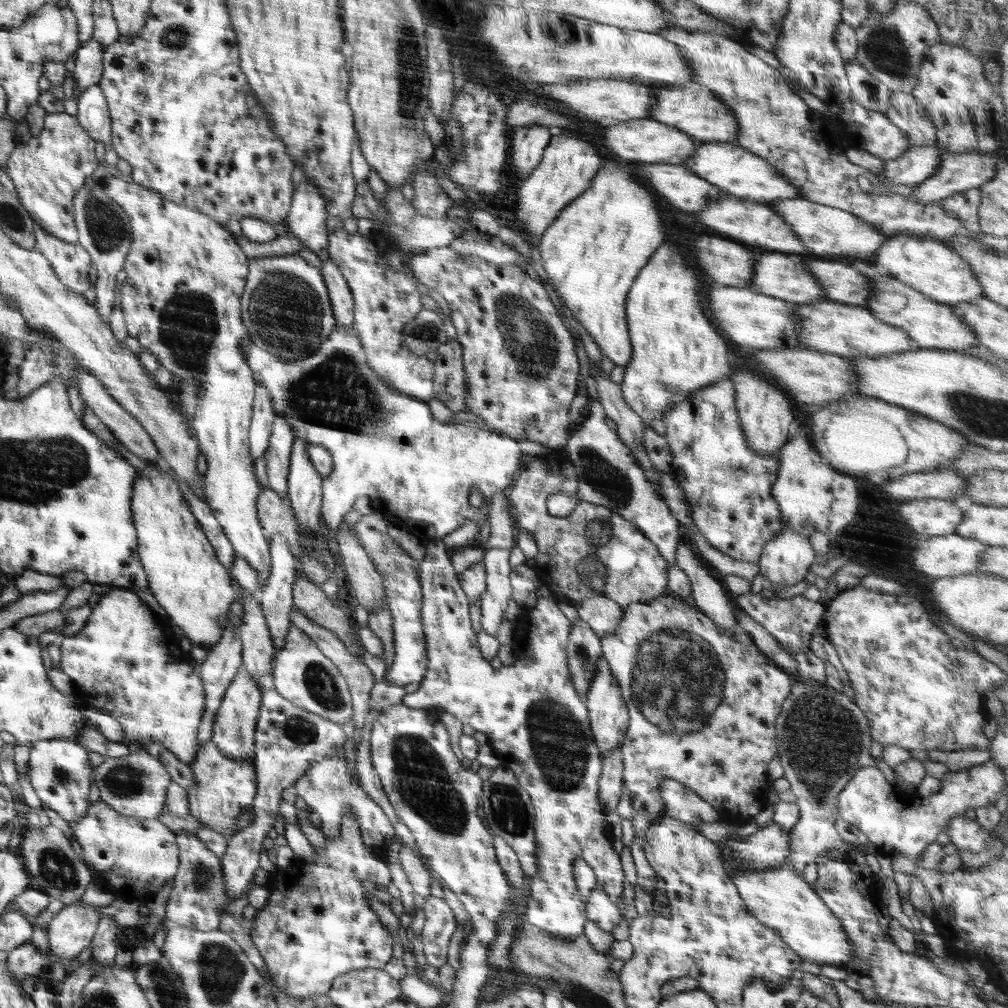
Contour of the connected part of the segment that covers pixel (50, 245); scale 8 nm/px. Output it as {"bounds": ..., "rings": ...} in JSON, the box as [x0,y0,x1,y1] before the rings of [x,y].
{"bounds":[33,223,92,293],"rings":[[[33,223],[33,226],[35,250],[51,262],[61,282],[78,293],[88,290],[92,286],[90,254],[80,244],[71,244],[49,234],[42,225]]]}

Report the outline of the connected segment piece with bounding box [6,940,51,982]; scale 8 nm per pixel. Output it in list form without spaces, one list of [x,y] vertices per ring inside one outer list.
[[[32,940],[16,946],[8,953],[6,960],[8,971],[14,973],[14,977],[22,982],[26,975],[40,977],[40,974],[50,965],[50,959],[34,947]]]

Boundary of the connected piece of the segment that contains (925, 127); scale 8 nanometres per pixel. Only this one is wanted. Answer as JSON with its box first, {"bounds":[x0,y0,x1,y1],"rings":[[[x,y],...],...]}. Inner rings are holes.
{"bounds":[885,91,937,145],"rings":[[[893,91],[890,94],[890,106],[885,113],[896,127],[908,135],[911,145],[937,144],[936,127],[920,111],[912,93]]]}

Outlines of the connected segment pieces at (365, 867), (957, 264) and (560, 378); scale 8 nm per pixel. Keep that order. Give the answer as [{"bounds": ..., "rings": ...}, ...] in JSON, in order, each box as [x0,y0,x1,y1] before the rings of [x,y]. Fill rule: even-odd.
[{"bounds":[247,813,393,1000],"rings":[[[344,813],[341,822],[340,836],[338,836],[338,838],[325,836],[325,843],[328,846],[326,851],[318,851],[315,849],[317,856],[312,862],[297,860],[294,865],[284,869],[278,868],[274,874],[269,876],[269,879],[265,884],[266,888],[269,890],[269,898],[267,898],[267,901],[260,910],[256,910],[254,928],[247,929],[250,937],[252,937],[252,941],[254,941],[254,945],[256,945],[256,949],[258,949],[258,953],[264,957],[264,965],[266,965],[266,971],[268,971],[268,975],[272,977],[272,981],[274,981],[274,983],[280,987],[280,991],[284,992],[287,996],[302,998],[303,1000],[313,998],[318,994],[328,994],[334,979],[348,971],[382,969],[391,959],[393,950],[392,935],[390,935],[390,931],[380,923],[380,917],[378,917],[378,914],[376,914],[376,911],[372,907],[372,900],[369,900],[368,892],[362,887],[362,879],[364,878],[368,878],[368,880],[372,880],[372,882],[383,886],[388,886],[388,884],[392,882],[390,870],[387,867],[386,861],[374,857],[364,849],[360,827],[358,826],[358,819],[356,819],[352,813]]]},{"bounds":[874,233,985,306],"rings":[[[908,233],[890,236],[875,254],[874,260],[879,267],[892,273],[894,279],[904,282],[935,302],[952,306],[985,298],[982,285],[971,270],[971,264],[953,252],[942,240]]]},{"bounds":[411,247,580,451],"rings":[[[439,247],[431,249],[426,253],[417,253],[411,259],[411,270],[417,277],[417,280],[425,284],[428,288],[436,290],[448,303],[452,309],[450,320],[456,328],[456,341],[462,345],[464,354],[462,354],[462,363],[464,364],[465,376],[468,385],[468,396],[466,396],[466,412],[472,412],[472,415],[478,415],[484,419],[485,428],[498,434],[508,435],[511,439],[528,439],[537,442],[541,446],[555,451],[563,451],[566,448],[566,441],[570,435],[573,425],[568,418],[570,404],[572,404],[575,393],[577,392],[577,379],[580,371],[580,360],[574,346],[572,333],[566,329],[562,319],[557,314],[556,308],[553,306],[554,299],[549,289],[543,287],[541,283],[532,280],[526,274],[524,268],[518,265],[497,266],[486,263],[479,257],[460,257],[455,251],[448,247]]]}]

